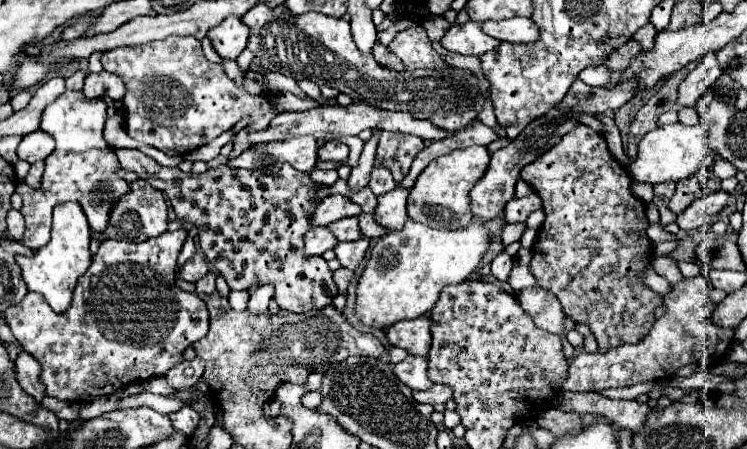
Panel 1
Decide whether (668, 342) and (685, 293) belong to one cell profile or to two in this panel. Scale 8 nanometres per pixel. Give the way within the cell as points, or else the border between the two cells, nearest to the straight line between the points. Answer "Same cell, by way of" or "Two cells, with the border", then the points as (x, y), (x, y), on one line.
Same cell, by way of (666, 333)

